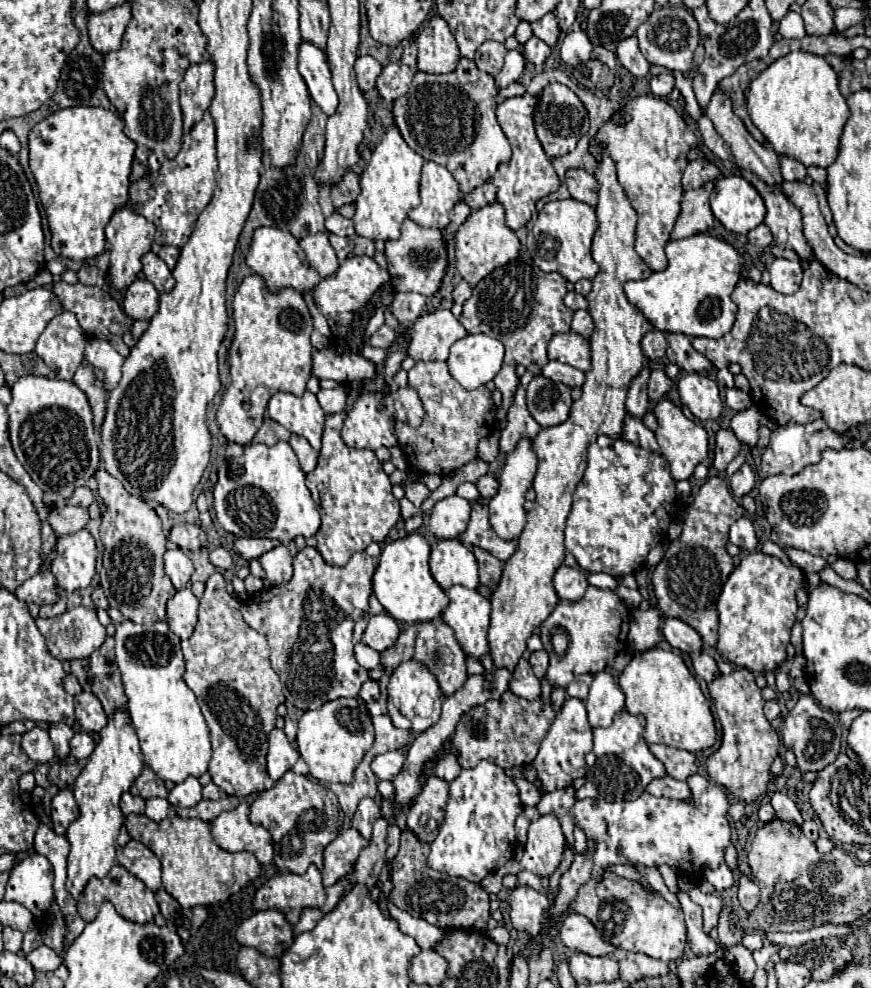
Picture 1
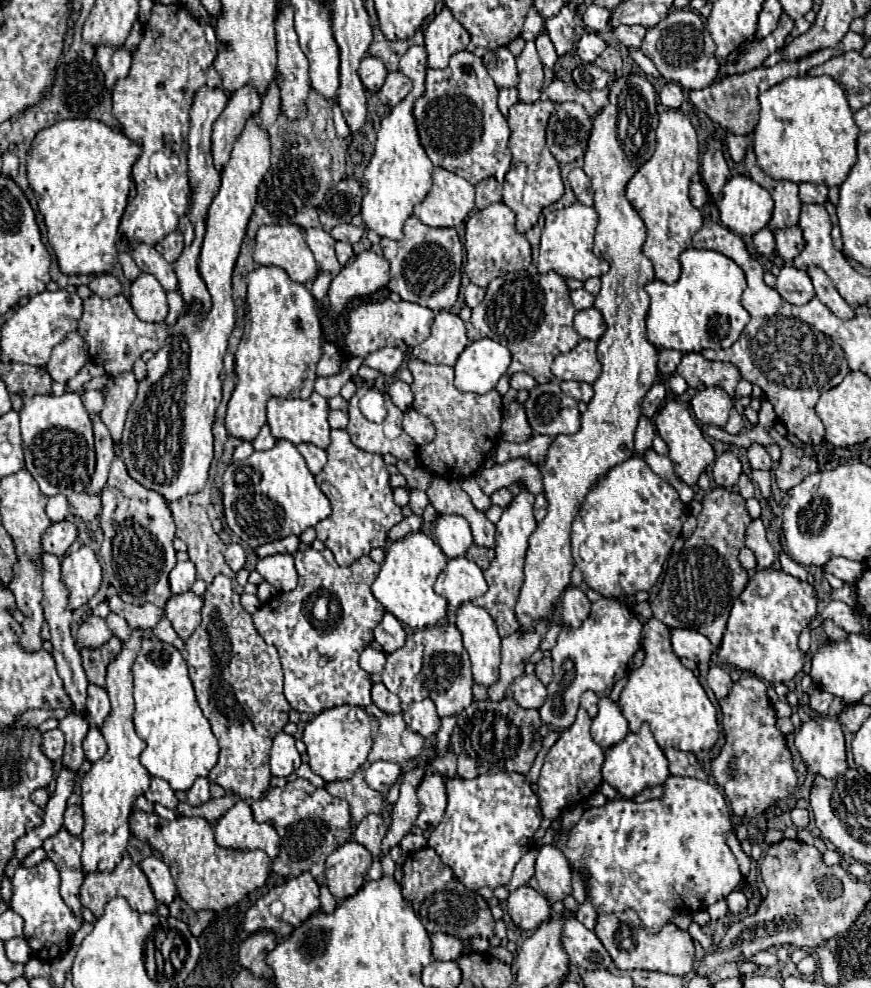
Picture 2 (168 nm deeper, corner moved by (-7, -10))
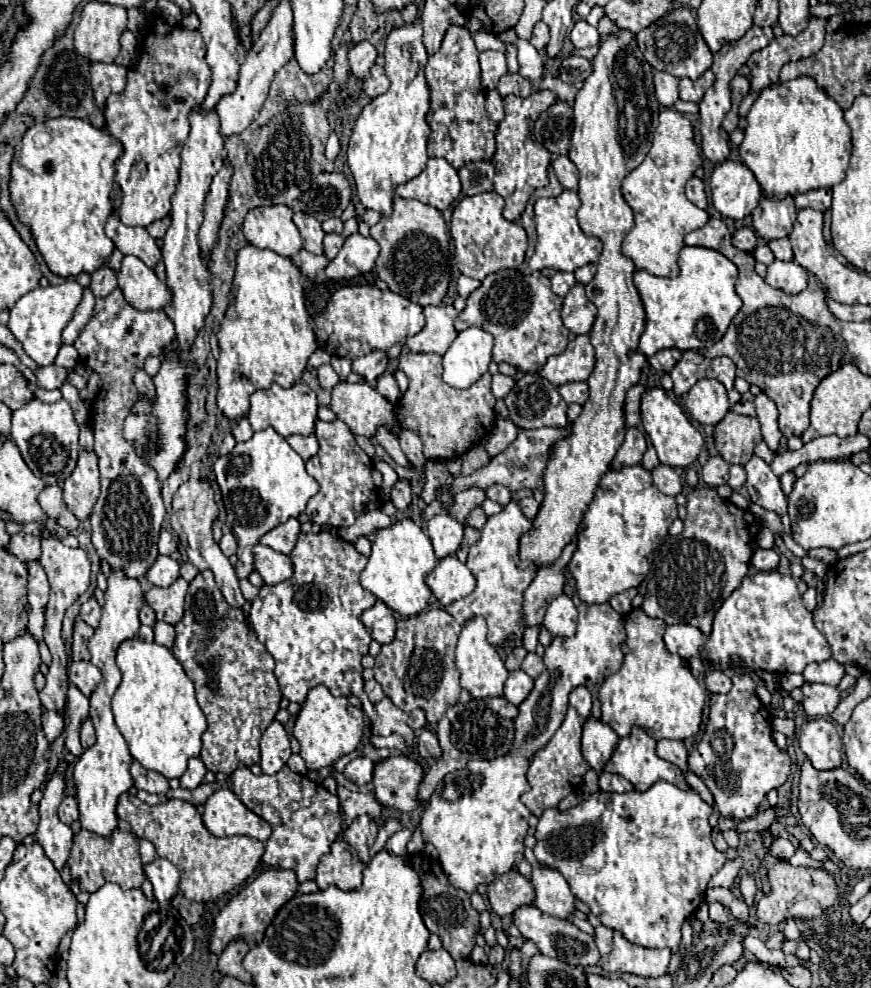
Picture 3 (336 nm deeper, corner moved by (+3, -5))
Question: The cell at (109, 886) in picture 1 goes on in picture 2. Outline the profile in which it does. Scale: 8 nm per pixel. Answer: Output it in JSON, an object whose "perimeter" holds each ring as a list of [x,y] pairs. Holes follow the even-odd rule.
{"perimeter":[[[124,855],[124,859],[116,865],[116,869],[112,873],[92,873],[92,875],[86,875],[84,883],[82,883],[82,889],[80,889],[80,901],[82,901],[82,905],[86,909],[90,909],[96,919],[102,917],[104,905],[110,899],[114,899],[114,897],[126,897],[126,901],[130,903],[130,907],[134,911],[138,911],[138,913],[156,913],[156,907],[158,907],[146,875],[142,873],[142,869],[128,855]]]}

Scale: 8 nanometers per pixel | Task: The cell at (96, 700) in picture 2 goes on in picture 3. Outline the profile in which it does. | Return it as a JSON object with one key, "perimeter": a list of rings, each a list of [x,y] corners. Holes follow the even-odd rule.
{"perimeter":[[[80,660],[80,662],[70,662],[68,678],[84,696],[90,696],[94,692],[96,684],[102,680],[102,674],[92,662]]]}

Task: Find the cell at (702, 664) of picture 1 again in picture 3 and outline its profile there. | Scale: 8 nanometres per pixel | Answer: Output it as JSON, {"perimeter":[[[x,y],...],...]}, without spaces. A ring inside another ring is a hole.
{"perimeter":[[[714,670],[714,672],[710,672],[706,676],[706,688],[710,692],[722,692],[722,694],[726,694],[732,688],[732,680],[722,670]]]}

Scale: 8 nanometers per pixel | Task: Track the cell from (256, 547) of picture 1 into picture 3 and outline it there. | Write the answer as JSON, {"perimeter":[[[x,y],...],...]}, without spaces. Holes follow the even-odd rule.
{"perimeter":[[[292,518],[284,524],[278,524],[268,534],[264,534],[260,538],[260,544],[266,544],[266,546],[282,552],[282,554],[290,554],[296,540],[298,540],[298,534],[300,534],[300,522],[296,518]]]}

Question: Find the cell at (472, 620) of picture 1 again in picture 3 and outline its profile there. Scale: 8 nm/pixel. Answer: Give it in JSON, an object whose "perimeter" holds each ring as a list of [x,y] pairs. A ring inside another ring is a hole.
{"perimeter":[[[472,618],[458,638],[456,646],[456,666],[460,670],[460,686],[470,692],[472,698],[492,698],[502,696],[504,682],[508,678],[508,670],[498,656],[498,652],[486,640],[486,622],[484,618]]]}

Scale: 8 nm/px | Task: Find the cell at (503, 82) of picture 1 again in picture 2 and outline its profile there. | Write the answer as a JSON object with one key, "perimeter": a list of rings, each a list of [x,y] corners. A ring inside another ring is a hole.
{"perimeter":[[[510,87],[510,89],[500,89],[500,97],[498,97],[498,107],[502,111],[502,115],[508,115],[508,109],[518,103],[518,89]]]}

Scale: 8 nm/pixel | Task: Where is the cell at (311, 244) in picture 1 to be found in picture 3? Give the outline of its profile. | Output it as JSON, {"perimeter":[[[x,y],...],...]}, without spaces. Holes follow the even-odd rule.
{"perimeter":[[[296,212],[294,214],[294,224],[300,230],[300,236],[302,236],[302,242],[304,242],[304,250],[314,252],[314,254],[322,254],[324,252],[324,246],[322,246],[324,230],[322,230],[320,222],[314,216],[308,216],[304,212]]]}

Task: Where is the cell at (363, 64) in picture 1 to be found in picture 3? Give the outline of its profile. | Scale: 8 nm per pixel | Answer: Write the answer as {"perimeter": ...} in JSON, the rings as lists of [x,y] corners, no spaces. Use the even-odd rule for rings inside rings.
{"perimeter":[[[358,42],[350,48],[348,52],[348,60],[350,60],[350,72],[364,80],[368,78],[368,72],[370,72],[370,66],[374,64],[376,60],[376,48],[370,44],[370,42]]]}

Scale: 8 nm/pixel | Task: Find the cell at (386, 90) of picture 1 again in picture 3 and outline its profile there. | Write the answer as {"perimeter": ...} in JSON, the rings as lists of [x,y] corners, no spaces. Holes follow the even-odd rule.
{"perimeter":[[[374,64],[370,68],[370,78],[364,80],[364,92],[366,92],[366,96],[376,98],[376,96],[384,94],[388,90],[388,86],[390,86],[390,82],[388,82],[388,78],[384,74],[384,68],[380,64]]]}

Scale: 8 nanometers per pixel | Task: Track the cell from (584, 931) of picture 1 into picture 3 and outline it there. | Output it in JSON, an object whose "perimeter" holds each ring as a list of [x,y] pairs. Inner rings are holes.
{"perimeter":[[[534,904],[520,906],[512,914],[512,922],[518,926],[520,934],[526,940],[532,940],[538,946],[538,950],[546,956],[554,956],[554,958],[558,958],[562,962],[568,962],[572,966],[590,966],[590,964],[596,964],[600,960],[600,954],[598,954],[598,948],[596,948],[596,942],[594,942],[592,936],[584,934],[580,928],[576,928],[568,920],[558,920],[550,914],[540,912]]]}

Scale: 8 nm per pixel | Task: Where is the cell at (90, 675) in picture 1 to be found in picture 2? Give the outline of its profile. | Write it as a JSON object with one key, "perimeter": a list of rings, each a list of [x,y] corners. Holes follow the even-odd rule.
{"perimeter":[[[112,637],[98,649],[84,649],[80,655],[88,681],[106,687],[106,667],[110,665],[110,661],[114,661],[114,657],[118,657],[120,651],[122,651],[122,641],[118,637]]]}

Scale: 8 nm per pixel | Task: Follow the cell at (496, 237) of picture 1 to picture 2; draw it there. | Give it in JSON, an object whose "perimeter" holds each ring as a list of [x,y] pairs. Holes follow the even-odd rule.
{"perimeter":[[[492,203],[486,209],[478,209],[470,213],[466,221],[464,247],[468,251],[466,273],[474,285],[486,289],[494,277],[500,277],[502,273],[510,273],[510,271],[522,271],[530,265],[532,261],[530,243],[526,241],[524,235],[520,235],[514,229],[514,223],[516,223],[516,217],[512,209],[504,203]]]}

